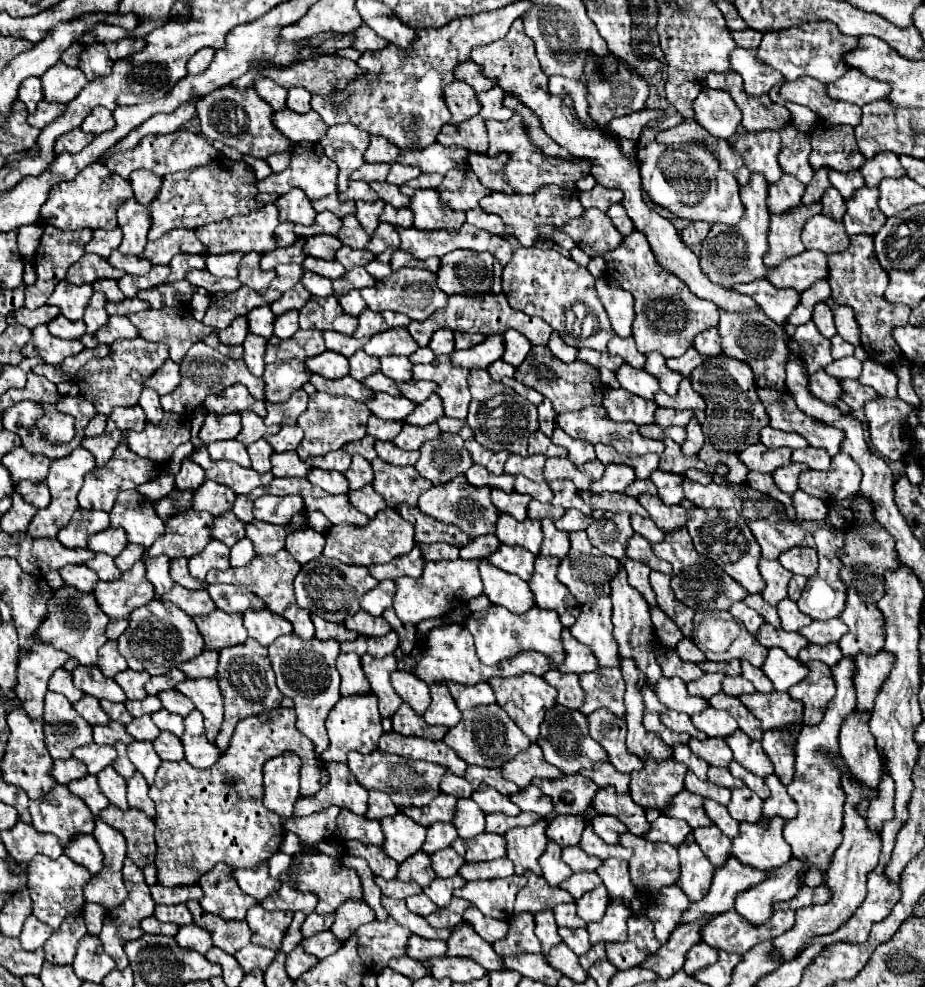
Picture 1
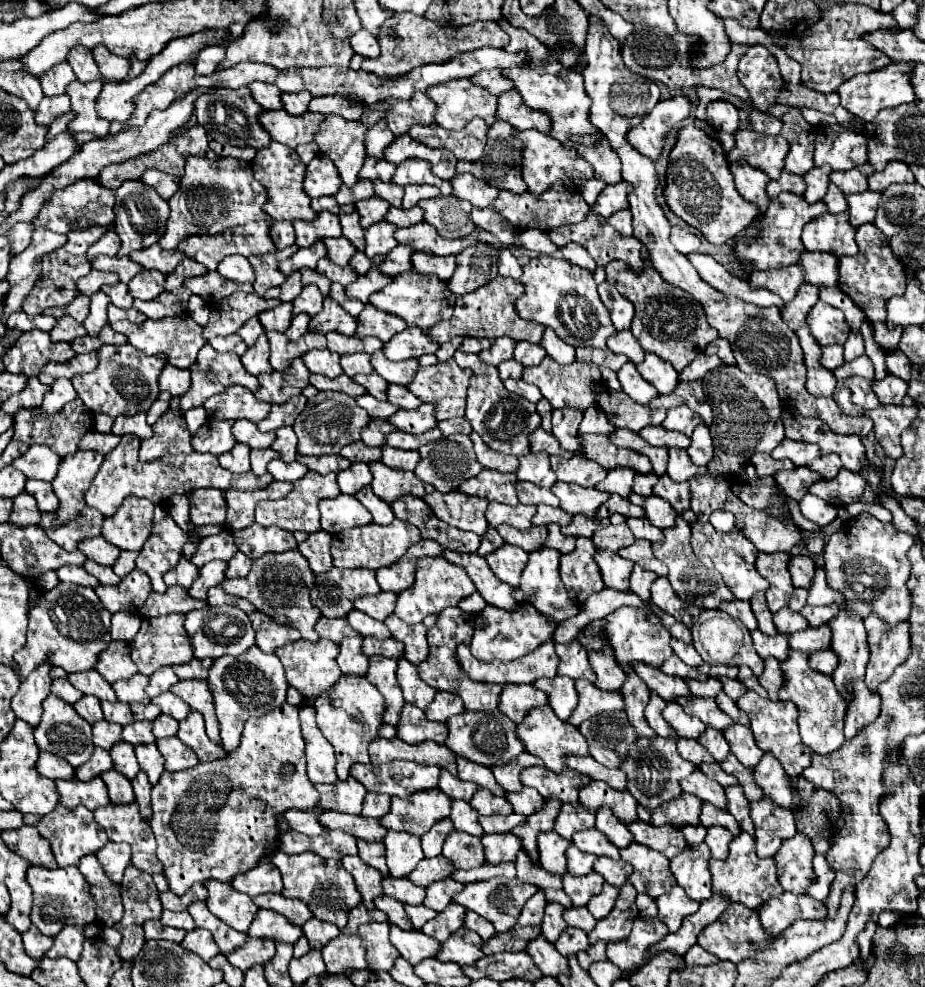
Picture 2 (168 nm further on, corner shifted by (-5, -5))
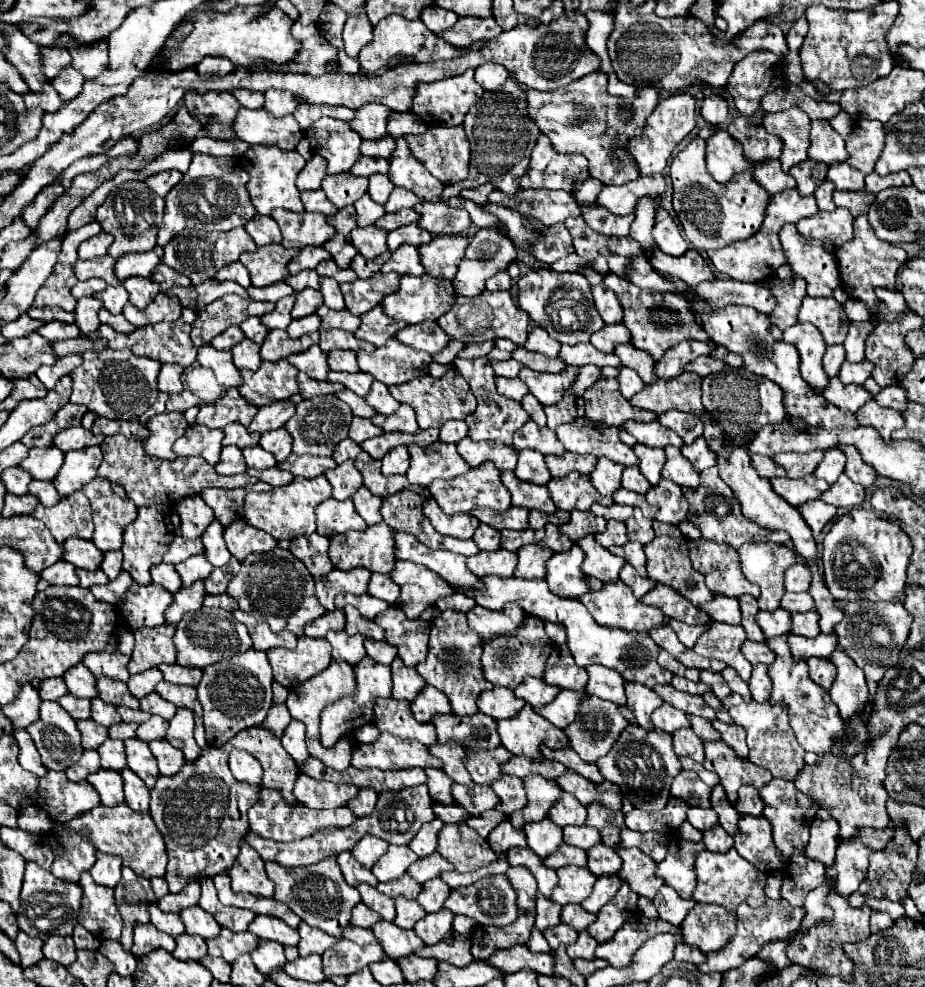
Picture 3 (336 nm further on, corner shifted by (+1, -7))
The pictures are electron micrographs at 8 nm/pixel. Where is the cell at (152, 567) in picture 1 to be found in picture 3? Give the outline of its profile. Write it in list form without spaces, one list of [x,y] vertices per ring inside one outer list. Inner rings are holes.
[[[153,505],[153,507],[141,507],[139,509],[139,517],[125,527],[123,531],[123,571],[131,573],[131,577],[139,583],[139,585],[149,585],[151,583],[151,575],[149,569],[151,565],[159,563],[163,559],[163,555],[169,549],[169,541],[173,541],[175,537],[175,527],[169,519],[171,509],[163,507],[163,505]]]

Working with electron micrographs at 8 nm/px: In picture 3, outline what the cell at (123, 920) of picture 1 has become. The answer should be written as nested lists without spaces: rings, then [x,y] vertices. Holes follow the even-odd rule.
[[[123,869],[123,879],[115,887],[115,901],[117,909],[123,917],[123,933],[121,933],[121,945],[125,951],[133,945],[133,925],[135,923],[147,923],[149,913],[147,905],[155,901],[155,895],[151,891],[151,885],[145,877],[139,877],[131,869]]]

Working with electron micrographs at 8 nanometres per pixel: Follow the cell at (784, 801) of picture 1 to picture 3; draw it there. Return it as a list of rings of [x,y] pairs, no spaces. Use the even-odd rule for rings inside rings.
[[[743,817],[739,819],[739,831],[733,835],[737,853],[753,863],[763,873],[773,873],[783,867],[783,857],[771,841],[771,827],[765,817]]]

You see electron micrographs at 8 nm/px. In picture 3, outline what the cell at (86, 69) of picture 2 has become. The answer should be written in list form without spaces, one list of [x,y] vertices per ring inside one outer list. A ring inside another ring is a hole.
[[[41,47],[41,63],[43,63],[43,75],[51,81],[61,69],[71,65],[71,55],[67,49],[61,47]]]

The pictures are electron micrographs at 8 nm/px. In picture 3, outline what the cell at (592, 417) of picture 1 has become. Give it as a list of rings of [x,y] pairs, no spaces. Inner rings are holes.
[[[635,445],[633,451],[639,457],[639,471],[655,487],[661,481],[661,469],[665,465],[665,451],[645,447],[645,445]]]

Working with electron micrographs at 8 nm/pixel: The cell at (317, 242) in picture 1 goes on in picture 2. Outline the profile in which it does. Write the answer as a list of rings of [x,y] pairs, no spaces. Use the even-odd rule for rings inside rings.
[[[337,237],[337,239],[323,239],[325,247],[327,247],[327,259],[333,261],[335,265],[345,267],[347,261],[353,257],[353,253],[357,251],[345,237]]]

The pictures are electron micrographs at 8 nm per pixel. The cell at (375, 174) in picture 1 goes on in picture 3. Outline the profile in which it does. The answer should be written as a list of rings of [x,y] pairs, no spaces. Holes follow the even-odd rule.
[[[359,157],[351,167],[351,173],[357,177],[369,177],[377,173],[377,159],[375,157]]]

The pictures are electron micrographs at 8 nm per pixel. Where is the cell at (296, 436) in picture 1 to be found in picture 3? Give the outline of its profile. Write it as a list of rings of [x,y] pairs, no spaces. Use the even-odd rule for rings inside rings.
[[[283,427],[261,433],[261,441],[259,441],[259,445],[261,445],[265,451],[273,453],[279,463],[285,461],[287,455],[291,453],[291,443],[293,443],[293,439],[291,439],[289,431],[283,429]]]

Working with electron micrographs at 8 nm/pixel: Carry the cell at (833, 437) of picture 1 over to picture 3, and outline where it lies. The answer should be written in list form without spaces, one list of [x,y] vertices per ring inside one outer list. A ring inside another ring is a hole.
[[[847,445],[847,447],[843,447],[843,451],[845,451],[845,455],[847,455],[847,471],[845,471],[845,475],[847,475],[849,479],[853,479],[855,483],[863,485],[863,487],[871,487],[871,485],[875,483],[875,479],[877,479],[875,469],[871,469],[871,467],[859,457],[859,451],[857,451],[857,449],[851,449],[851,447]]]

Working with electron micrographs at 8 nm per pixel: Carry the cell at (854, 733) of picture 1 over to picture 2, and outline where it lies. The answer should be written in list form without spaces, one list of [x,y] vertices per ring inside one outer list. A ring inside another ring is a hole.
[[[855,679],[849,683],[849,689],[853,691],[853,701],[849,703],[847,715],[845,715],[845,737],[853,739],[863,731],[871,721],[879,715],[879,695],[871,693],[865,687],[863,679]]]

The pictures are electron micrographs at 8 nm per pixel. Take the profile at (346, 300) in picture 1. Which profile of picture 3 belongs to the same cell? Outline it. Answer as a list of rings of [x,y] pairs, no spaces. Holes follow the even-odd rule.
[[[321,277],[321,293],[323,293],[323,299],[325,299],[325,305],[329,309],[343,309],[345,303],[343,303],[343,293],[339,289],[339,283],[331,277]]]

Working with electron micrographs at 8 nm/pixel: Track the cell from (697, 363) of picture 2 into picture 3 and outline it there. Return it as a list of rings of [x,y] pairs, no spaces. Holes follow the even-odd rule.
[[[697,357],[695,361],[691,361],[691,365],[687,367],[687,371],[697,373],[699,377],[707,377],[711,373],[719,373],[725,367],[723,361],[713,359],[713,357]]]

